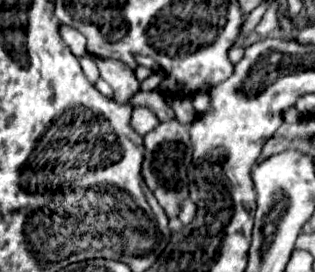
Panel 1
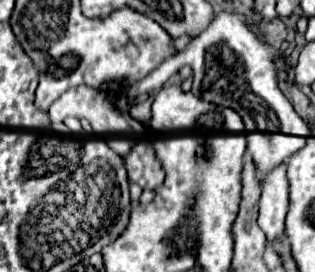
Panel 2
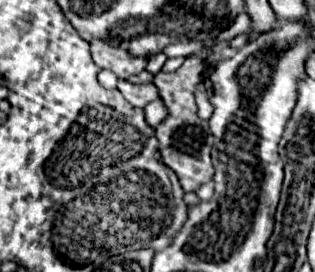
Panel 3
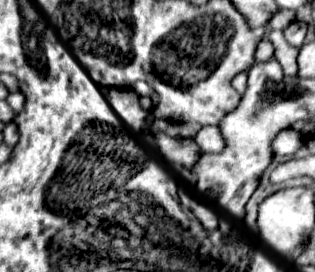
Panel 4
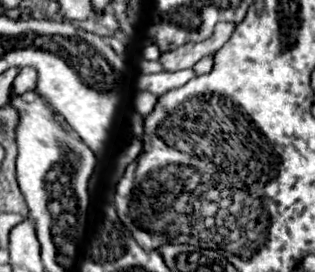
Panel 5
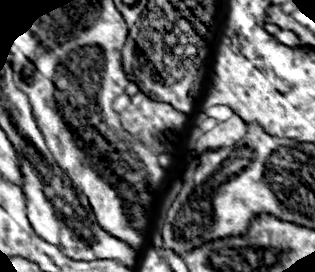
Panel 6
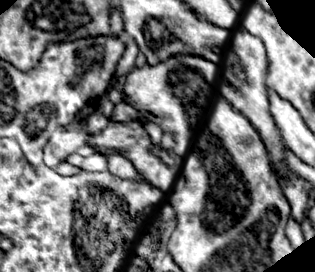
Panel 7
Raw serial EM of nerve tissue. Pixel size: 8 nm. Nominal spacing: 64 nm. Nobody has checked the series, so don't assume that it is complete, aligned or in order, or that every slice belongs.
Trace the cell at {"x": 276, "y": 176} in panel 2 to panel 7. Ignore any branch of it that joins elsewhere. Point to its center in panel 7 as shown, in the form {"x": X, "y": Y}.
{"x": 301, "y": 139}

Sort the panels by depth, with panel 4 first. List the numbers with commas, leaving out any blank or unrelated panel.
4, 1, 5, 3, 6, 7, 2

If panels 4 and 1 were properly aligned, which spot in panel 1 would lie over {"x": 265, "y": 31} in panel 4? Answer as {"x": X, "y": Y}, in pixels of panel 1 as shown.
{"x": 261, "y": 8}

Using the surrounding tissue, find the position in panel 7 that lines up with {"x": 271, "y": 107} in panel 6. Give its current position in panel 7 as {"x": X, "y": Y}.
{"x": 10, "y": 164}

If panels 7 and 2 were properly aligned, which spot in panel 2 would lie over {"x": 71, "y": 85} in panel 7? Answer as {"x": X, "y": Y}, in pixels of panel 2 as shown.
{"x": 119, "y": 51}

